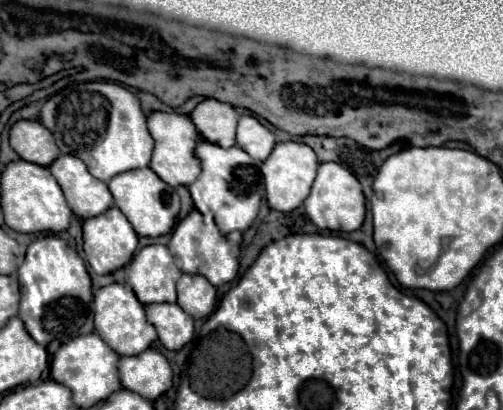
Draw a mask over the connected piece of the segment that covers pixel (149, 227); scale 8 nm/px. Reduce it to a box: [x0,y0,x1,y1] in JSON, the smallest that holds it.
[108,167,180,237]

